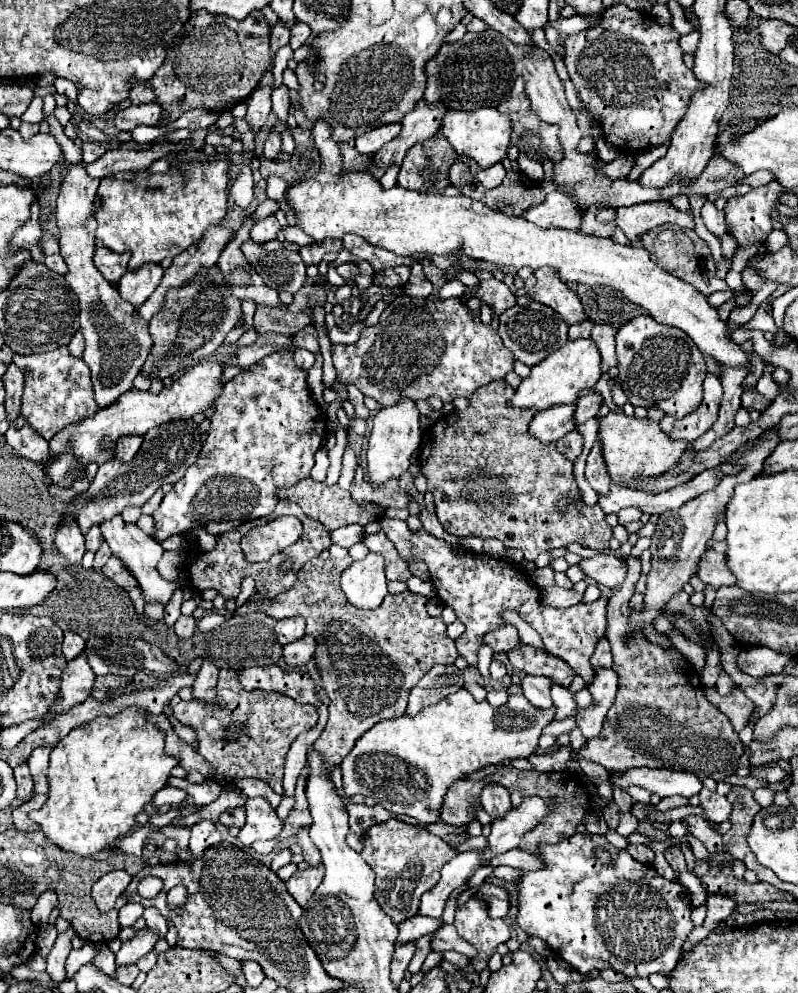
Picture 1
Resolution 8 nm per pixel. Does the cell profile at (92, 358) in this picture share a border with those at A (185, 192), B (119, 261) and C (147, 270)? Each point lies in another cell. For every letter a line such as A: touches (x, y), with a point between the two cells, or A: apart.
A: touches (96, 228)
B: touches (99, 270)
C: touches (122, 298)

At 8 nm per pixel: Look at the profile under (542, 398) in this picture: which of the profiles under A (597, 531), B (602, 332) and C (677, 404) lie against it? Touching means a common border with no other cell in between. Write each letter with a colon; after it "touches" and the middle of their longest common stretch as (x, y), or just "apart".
A: touches (518, 407)
B: touches (599, 354)
C: apart

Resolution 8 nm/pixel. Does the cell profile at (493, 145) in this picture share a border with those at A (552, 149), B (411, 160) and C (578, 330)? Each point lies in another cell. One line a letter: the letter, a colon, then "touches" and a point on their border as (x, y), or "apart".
A: touches (509, 120)
B: touches (449, 142)
C: apart

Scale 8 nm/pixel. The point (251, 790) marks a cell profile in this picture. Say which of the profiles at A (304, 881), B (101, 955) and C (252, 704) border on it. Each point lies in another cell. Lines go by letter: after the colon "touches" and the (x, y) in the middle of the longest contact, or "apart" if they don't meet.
A: apart
B: apart
C: touches (260, 780)

